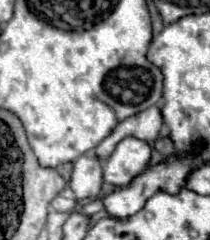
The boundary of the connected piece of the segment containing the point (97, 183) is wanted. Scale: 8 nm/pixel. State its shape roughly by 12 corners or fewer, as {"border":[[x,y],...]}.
{"border":[[94,153],[74,161],[76,199],[98,199],[102,163]]}

